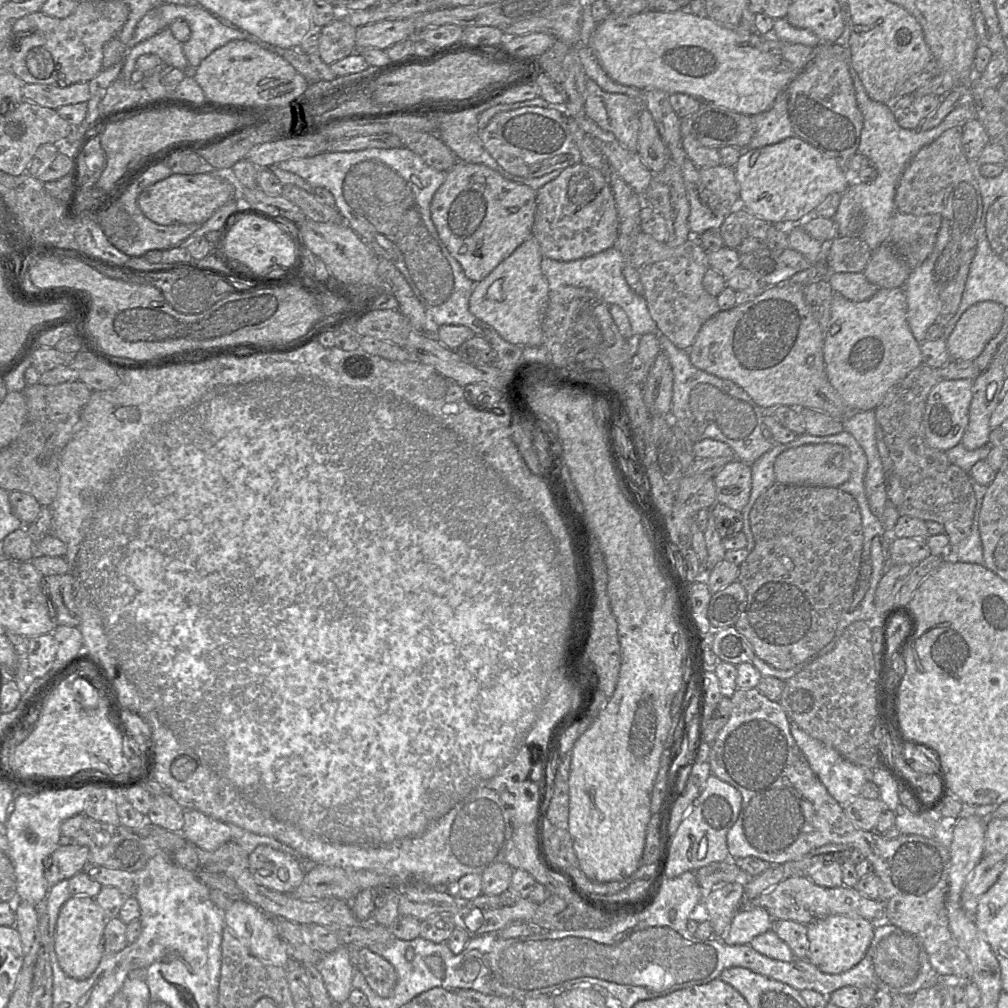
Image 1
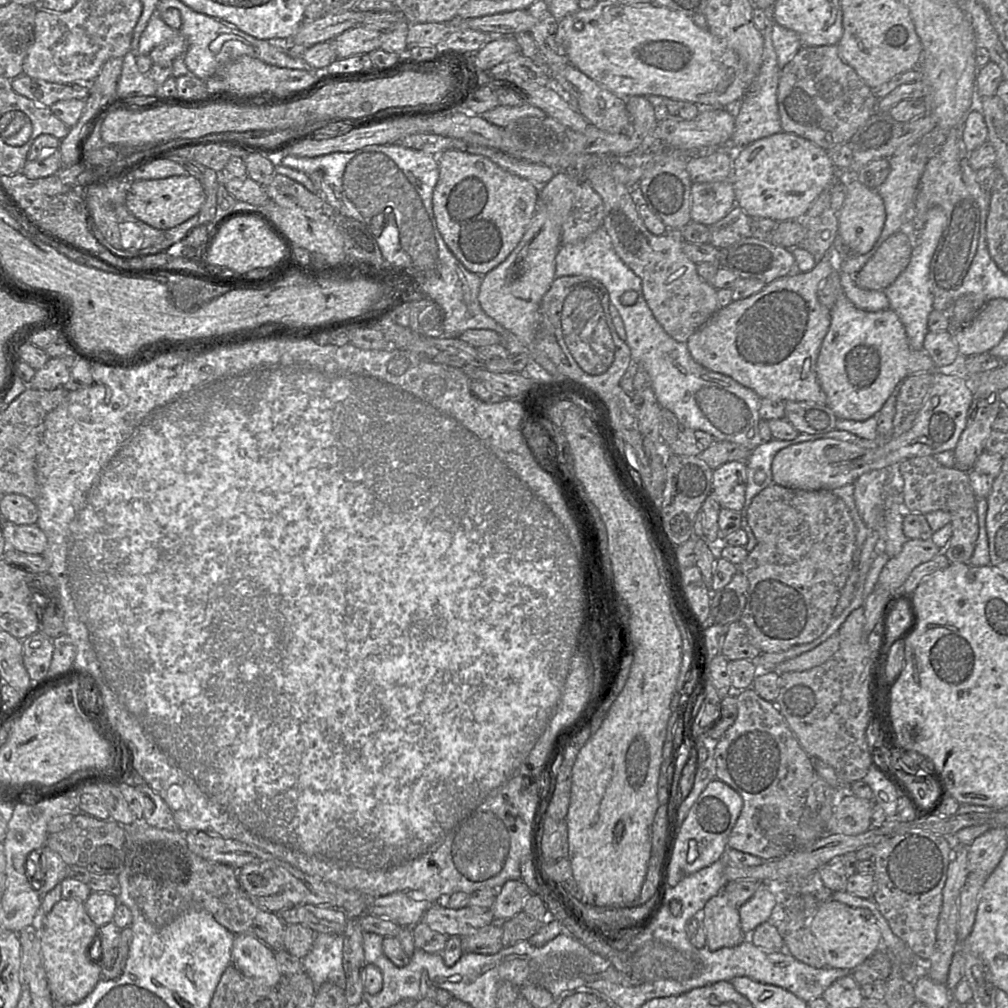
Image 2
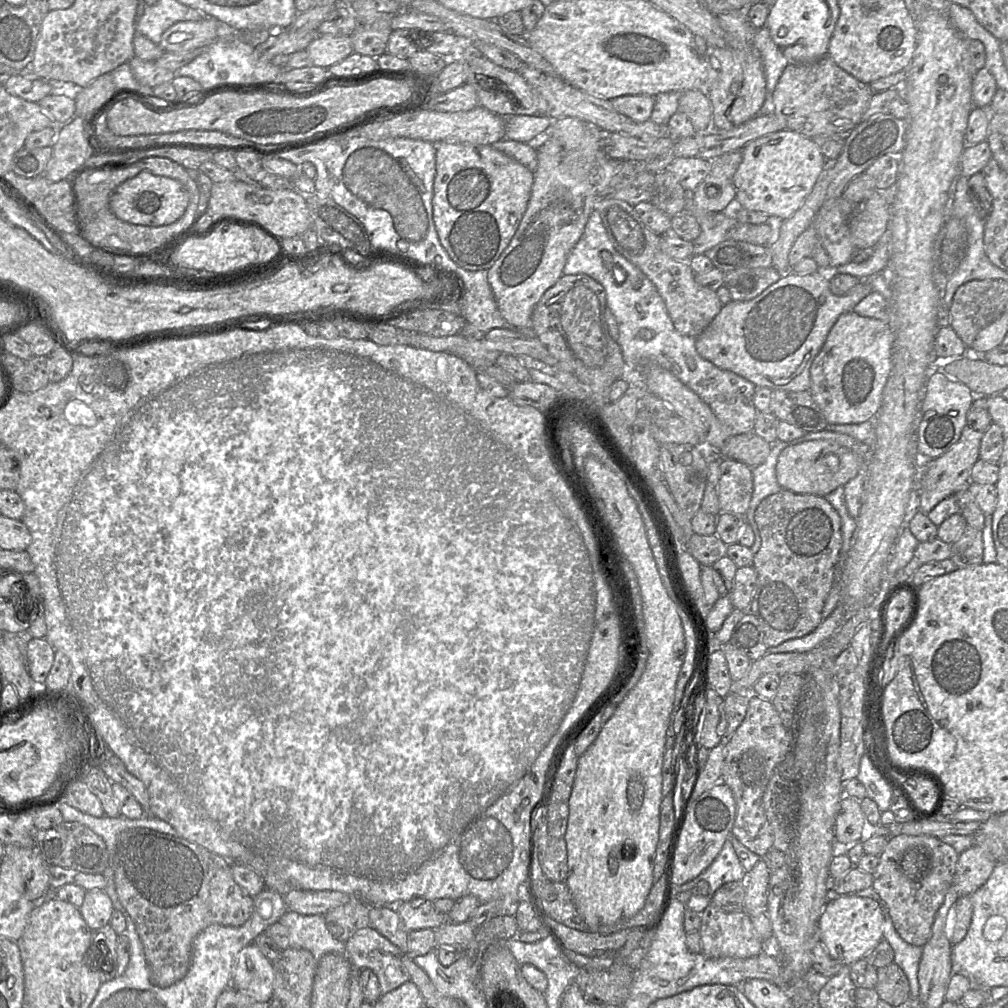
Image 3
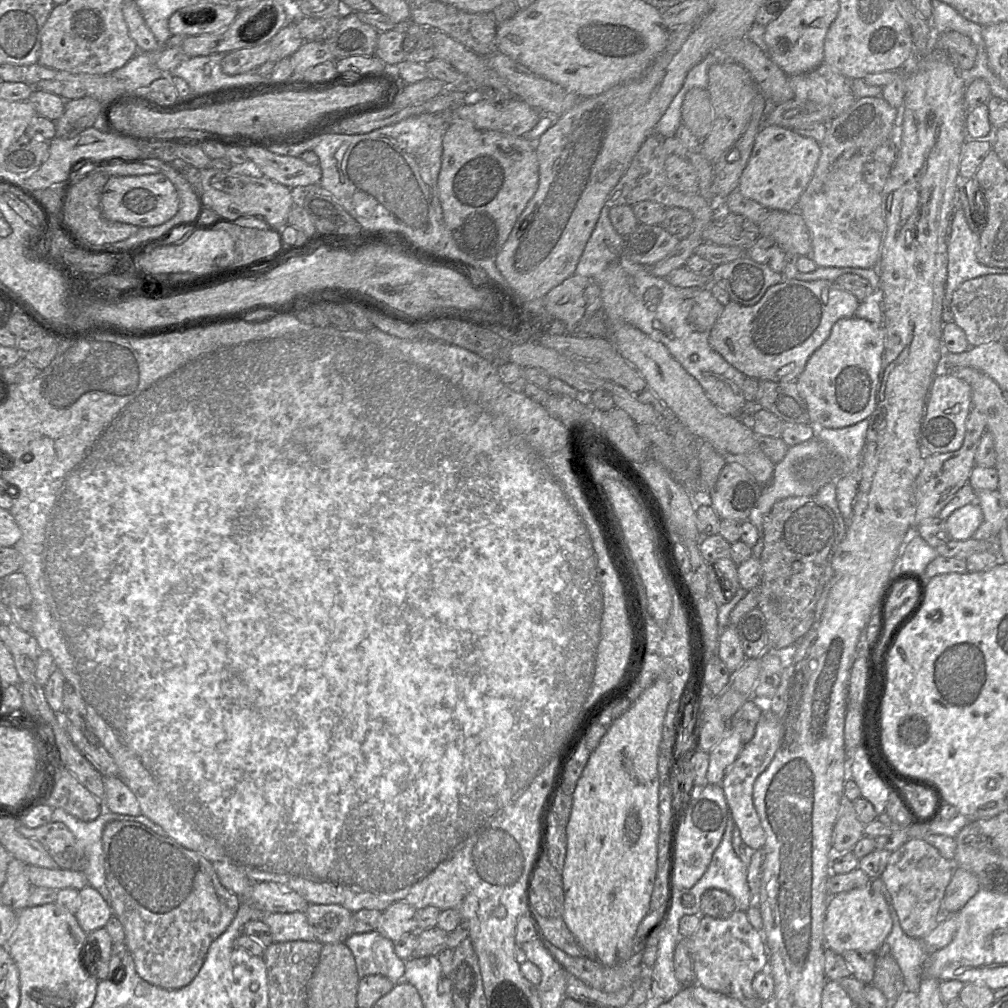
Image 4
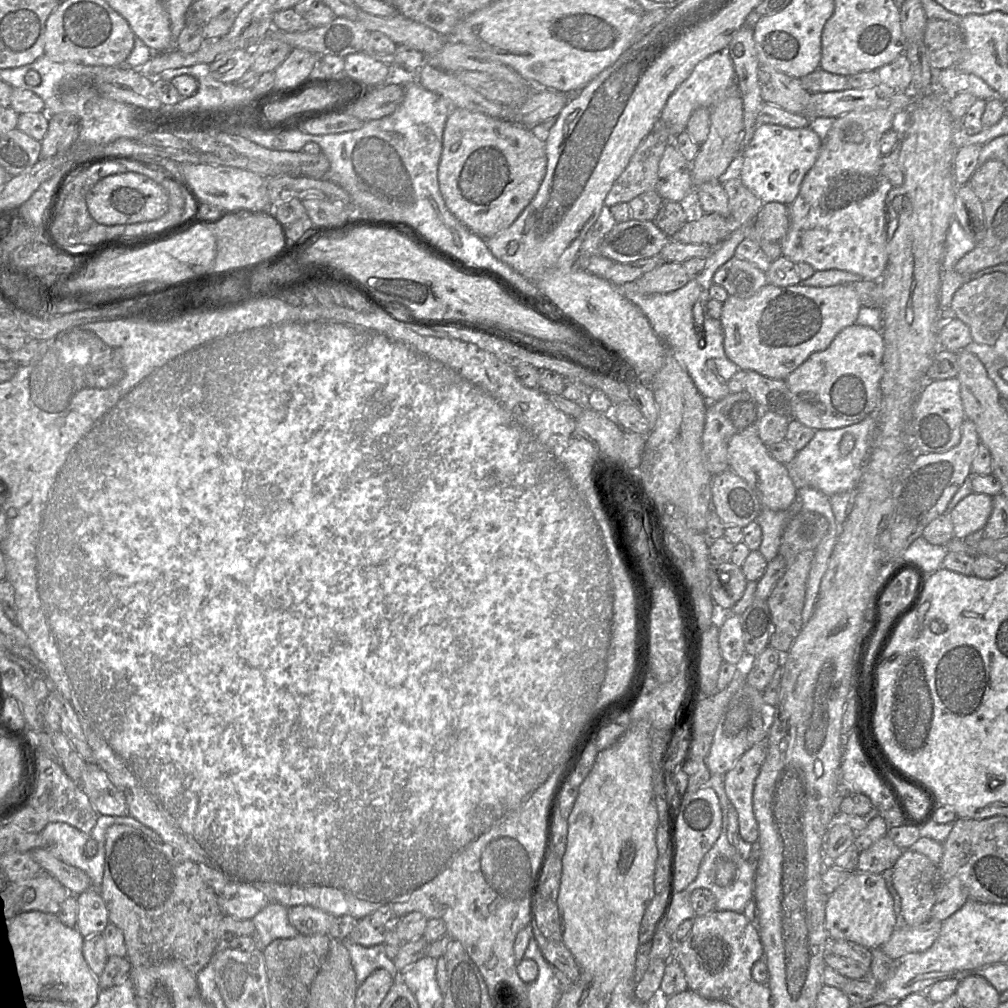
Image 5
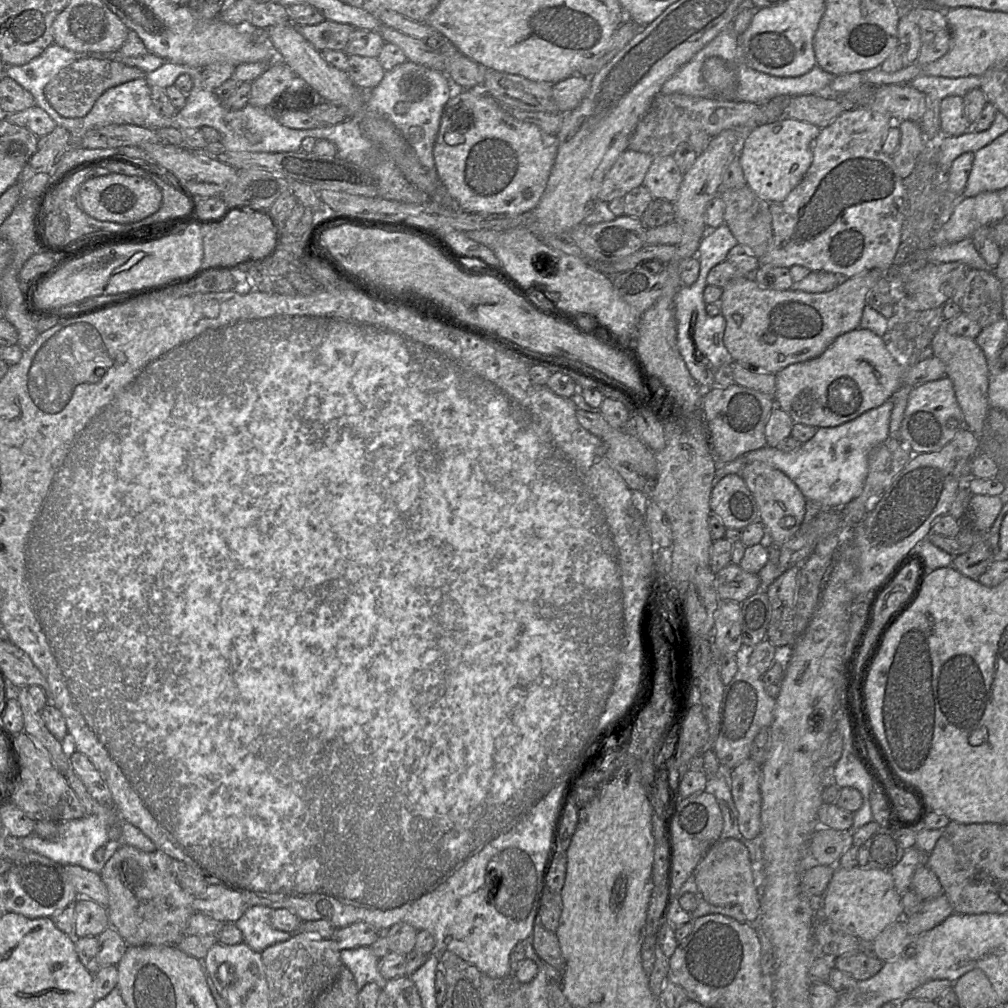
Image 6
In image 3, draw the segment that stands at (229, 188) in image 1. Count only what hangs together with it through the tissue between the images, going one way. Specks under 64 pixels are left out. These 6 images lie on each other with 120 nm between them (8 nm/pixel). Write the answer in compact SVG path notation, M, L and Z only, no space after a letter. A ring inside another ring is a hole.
M144 170L113 190L109 206L115 216L123 221L156 227L171 224L180 219L187 209L189 200L189 192L178 180Z

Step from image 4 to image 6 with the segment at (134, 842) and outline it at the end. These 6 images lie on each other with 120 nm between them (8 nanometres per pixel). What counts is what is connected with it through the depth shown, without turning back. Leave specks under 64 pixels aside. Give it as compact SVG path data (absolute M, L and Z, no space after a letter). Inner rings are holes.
M123 845L119 847L113 853L113 855L106 861L103 869L99 873L101 876L101 879L103 880L103 882L107 887L108 894L109 894L109 902L106 907L108 918L109 918L109 926L112 926L118 931L118 933L121 935L121 937L123 938L123 940L128 946L134 946L134 947L152 946L152 945L176 946L181 940L183 933L186 929L187 923L190 917L192 916L192 914L195 912L192 906L194 895L191 895L185 892L177 883L172 873L172 861L173 859L170 856L168 856L166 853L160 850L154 850L149 852L149 851L140 850L133 846Z

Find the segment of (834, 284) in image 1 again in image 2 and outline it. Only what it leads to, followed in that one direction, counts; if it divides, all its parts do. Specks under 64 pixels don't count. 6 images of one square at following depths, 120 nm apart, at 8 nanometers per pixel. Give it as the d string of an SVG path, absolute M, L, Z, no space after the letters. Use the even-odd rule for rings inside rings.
M839 271L840 284L848 300L857 308L877 312L890 308L882 290L867 290L857 286L855 276Z

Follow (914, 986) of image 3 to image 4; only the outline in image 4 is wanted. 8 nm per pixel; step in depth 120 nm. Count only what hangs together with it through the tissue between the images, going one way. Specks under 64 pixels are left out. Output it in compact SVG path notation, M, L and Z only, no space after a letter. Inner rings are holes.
M881 877L872 879L871 886L879 891L887 903L892 918L892 929L885 942L890 947L890 955L898 963L905 982L905 990L918 993L922 979L922 965L927 955L922 939L907 936L901 928L892 898Z

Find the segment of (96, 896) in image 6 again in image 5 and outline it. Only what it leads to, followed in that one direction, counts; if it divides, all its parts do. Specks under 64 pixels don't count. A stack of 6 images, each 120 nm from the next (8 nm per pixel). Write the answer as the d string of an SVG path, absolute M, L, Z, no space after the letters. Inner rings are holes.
M36 848L31 851L31 855L41 868L55 877L71 895L78 895L92 888L91 880L83 870L65 863L50 851Z

